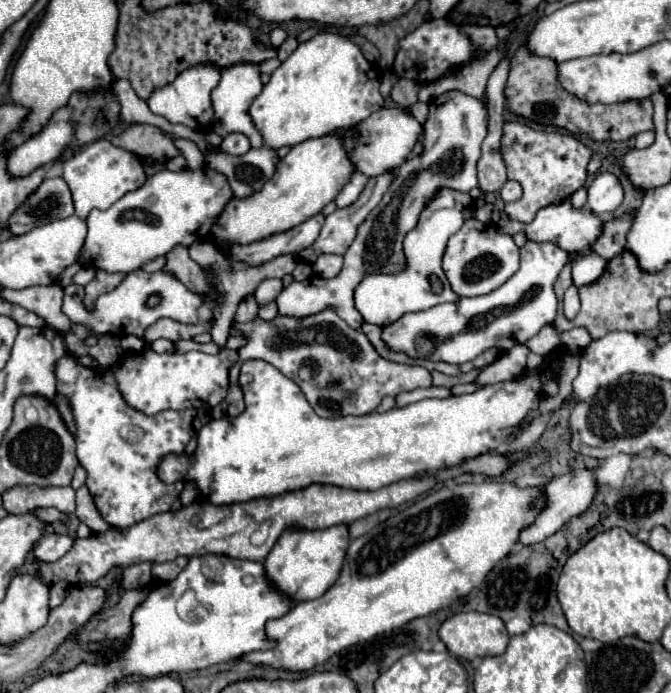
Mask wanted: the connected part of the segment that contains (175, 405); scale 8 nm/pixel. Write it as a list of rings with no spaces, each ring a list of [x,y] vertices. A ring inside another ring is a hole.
[[[144,349],[142,353],[124,356],[124,361],[116,365],[116,381],[120,385],[120,391],[124,393],[124,399],[134,409],[140,409],[142,413],[160,413],[164,409],[202,409],[208,407],[208,397],[214,393],[214,405],[224,401],[228,393],[228,369],[236,363],[236,351],[224,349],[218,355],[206,355],[200,351],[190,351],[186,355],[172,353],[172,355],[160,355],[152,349]]]

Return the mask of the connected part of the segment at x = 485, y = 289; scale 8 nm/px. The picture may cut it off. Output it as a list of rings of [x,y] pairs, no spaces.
[[[474,217],[466,219],[462,229],[450,237],[444,253],[446,277],[460,297],[476,297],[490,293],[500,285],[504,285],[518,269],[520,269],[520,249],[514,243],[514,239],[506,233],[500,233],[496,225],[480,223]]]

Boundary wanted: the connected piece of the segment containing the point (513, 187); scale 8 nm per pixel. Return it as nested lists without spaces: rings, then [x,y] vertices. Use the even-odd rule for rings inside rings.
[[[506,181],[502,191],[500,191],[500,197],[502,197],[504,203],[510,203],[510,201],[518,201],[520,193],[522,193],[522,189],[520,189],[520,185],[516,181]]]

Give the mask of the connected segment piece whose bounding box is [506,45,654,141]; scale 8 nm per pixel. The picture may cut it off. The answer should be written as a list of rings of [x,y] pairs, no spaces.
[[[522,45],[510,67],[508,85],[506,85],[506,99],[508,107],[534,123],[554,125],[570,131],[572,135],[586,135],[592,141],[624,141],[628,137],[634,137],[640,131],[654,129],[652,121],[652,101],[640,99],[640,101],[628,101],[620,105],[588,105],[584,101],[578,101],[564,93],[556,81],[556,63],[546,57],[536,57],[526,51]]]

